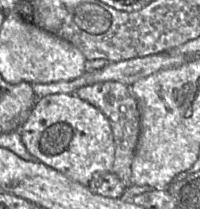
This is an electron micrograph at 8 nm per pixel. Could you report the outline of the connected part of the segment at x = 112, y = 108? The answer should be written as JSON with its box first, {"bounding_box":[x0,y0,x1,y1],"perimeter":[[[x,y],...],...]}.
{"bounding_box":[74,81,141,187],"perimeter":[[[106,81],[81,87],[74,92],[77,97],[99,109],[108,119],[115,145],[111,172],[116,174],[126,187],[132,185],[132,162],[141,130],[140,111],[131,86],[118,81]]]}

